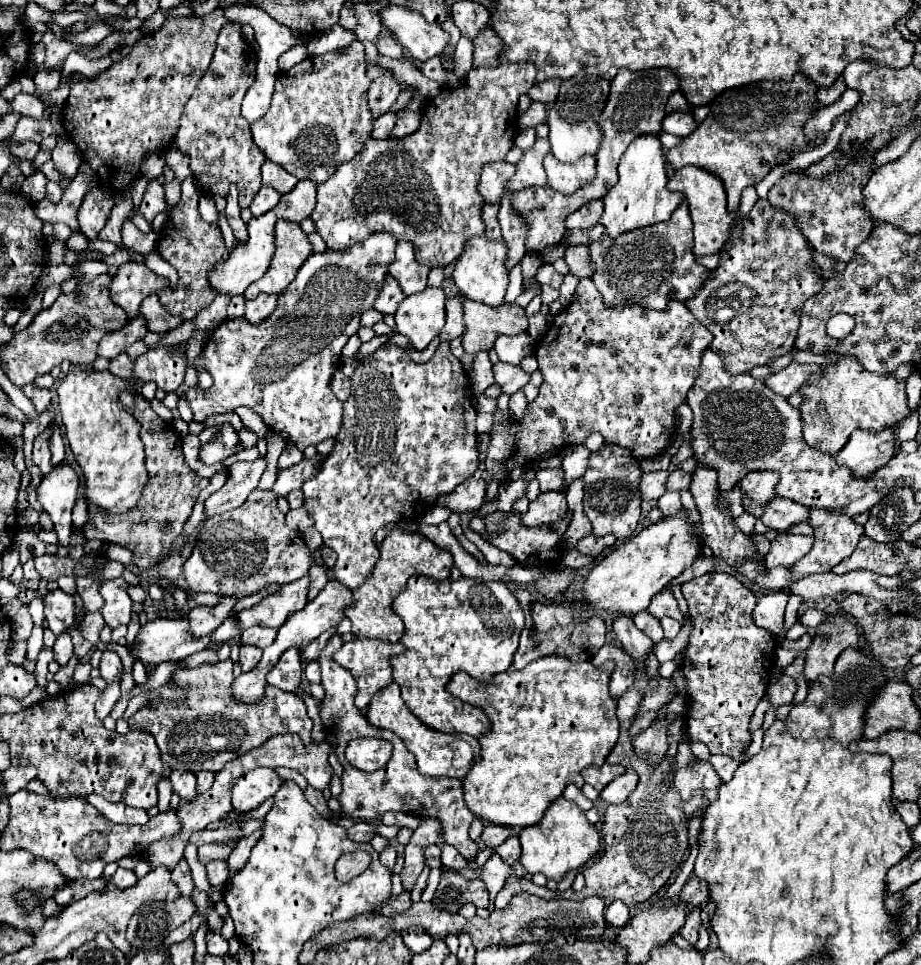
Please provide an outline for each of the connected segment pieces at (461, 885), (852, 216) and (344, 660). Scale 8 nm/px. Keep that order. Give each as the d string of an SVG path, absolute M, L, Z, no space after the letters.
M440 867L440 871L442 877L434 893L432 905L436 905L440 911L450 913L458 913L460 907L464 907L466 903L474 903L476 907L488 907L488 891L480 879L468 881L450 867Z
M862 155L850 167L834 171L822 179L802 175L802 171L786 173L768 193L768 201L774 207L794 213L798 227L810 239L812 247L820 253L832 255L838 261L850 261L854 249L870 235L870 215L862 211L862 187L872 175L872 155Z
M354 639L350 643L344 643L344 647L334 655L334 661L338 665L342 665L344 669L348 669L352 673L352 677L356 679L358 683L358 695L354 699L356 707L360 711L366 711L368 709L368 703L370 703L370 697L392 683L392 667L390 667L390 661L394 655L400 655L402 651L406 651L406 647L402 643L382 643L382 641L376 641L376 639Z

